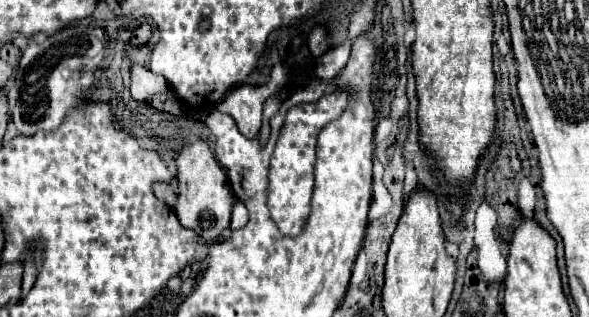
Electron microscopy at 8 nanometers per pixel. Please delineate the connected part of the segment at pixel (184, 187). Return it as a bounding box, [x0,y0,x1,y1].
[174,140,236,242]

